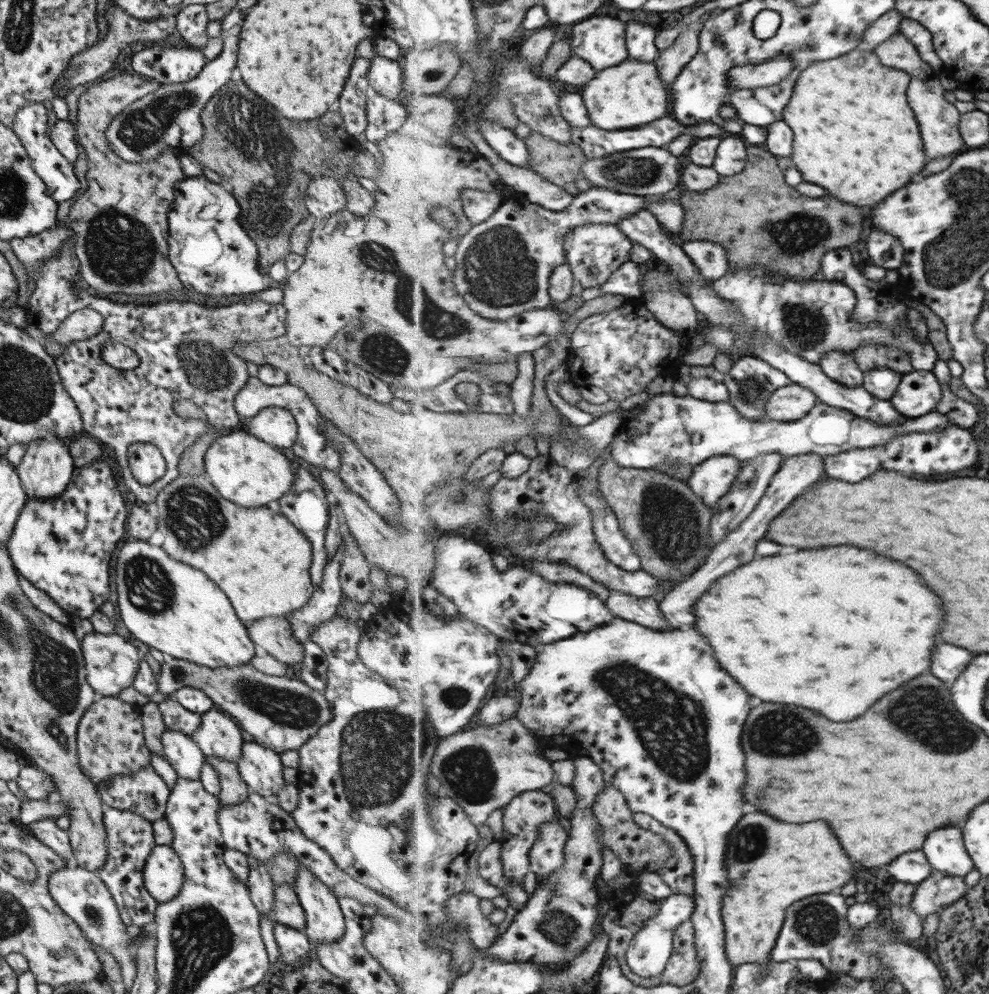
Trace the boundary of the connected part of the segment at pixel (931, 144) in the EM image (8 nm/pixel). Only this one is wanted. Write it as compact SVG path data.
M900 32L883 42L875 53L879 56L880 62L885 66L903 70L912 76L909 88L909 102L913 110L917 110L917 120L921 122L921 132L925 134L925 152L929 154L929 160L943 158L943 156L954 157L956 154L967 149L963 135L960 131L961 112L945 100L945 89L939 81L939 72L931 67L917 49L917 46Z

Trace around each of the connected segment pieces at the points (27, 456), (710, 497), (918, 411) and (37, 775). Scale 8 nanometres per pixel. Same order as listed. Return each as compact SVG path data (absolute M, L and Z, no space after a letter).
M43 437L26 446L26 451L16 469L27 498L57 498L64 486L67 486L74 469L67 443L68 441L57 437Z
M724 454L709 458L708 461L694 467L694 473L687 483L712 509L730 493L733 483L741 474L741 467L740 459L731 455Z
M914 370L904 375L891 402L902 415L917 418L935 411L943 398L943 386L935 372Z
M21 765L19 774L14 781L27 801L45 801L49 793L57 793L52 778L34 765Z

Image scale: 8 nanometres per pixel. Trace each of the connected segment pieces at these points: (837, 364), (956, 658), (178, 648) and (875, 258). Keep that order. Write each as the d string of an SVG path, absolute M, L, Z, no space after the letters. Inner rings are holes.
M844 351L829 352L823 357L820 365L829 378L843 382L844 386L857 387L864 384L865 372L860 369L853 354Z
M941 644L933 656L933 674L943 680L956 681L971 664L973 654L965 648L953 644Z
M124 540L119 546L115 562L115 588L117 610L131 640L139 640L160 653L209 669L247 665L255 655L255 645L248 637L245 626L235 616L223 592L201 574L183 562L169 558L161 548L150 546L146 541Z
M873 229L866 243L866 252L875 265L898 269L905 260L901 240L883 229Z

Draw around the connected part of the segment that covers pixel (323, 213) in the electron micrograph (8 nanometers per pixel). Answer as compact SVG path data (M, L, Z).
M325 176L314 178L308 183L303 199L308 215L315 219L327 218L343 209L345 204L345 195L339 182Z

